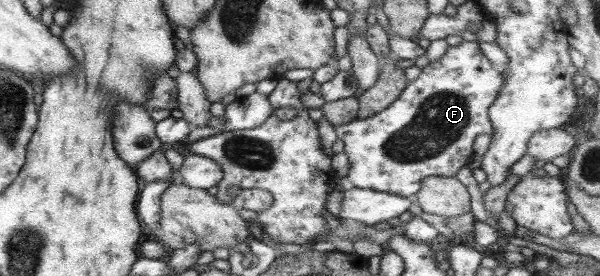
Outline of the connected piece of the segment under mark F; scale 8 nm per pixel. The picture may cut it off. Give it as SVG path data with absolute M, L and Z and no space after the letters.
M461 41L458 45L449 45L441 58L433 62L420 69L416 79L408 81L397 99L383 111L365 119L333 125L337 139L343 142L342 152L349 164L346 177L353 187L409 197L426 177L454 177L473 154L473 139L481 133L491 135L487 109L499 93L499 87L503 87L503 77L483 55L479 43Z

